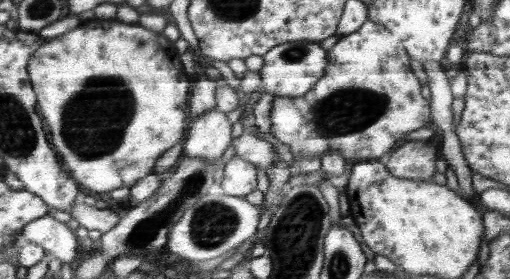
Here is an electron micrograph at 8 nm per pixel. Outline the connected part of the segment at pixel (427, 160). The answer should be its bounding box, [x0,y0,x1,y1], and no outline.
[384,141,436,181]

